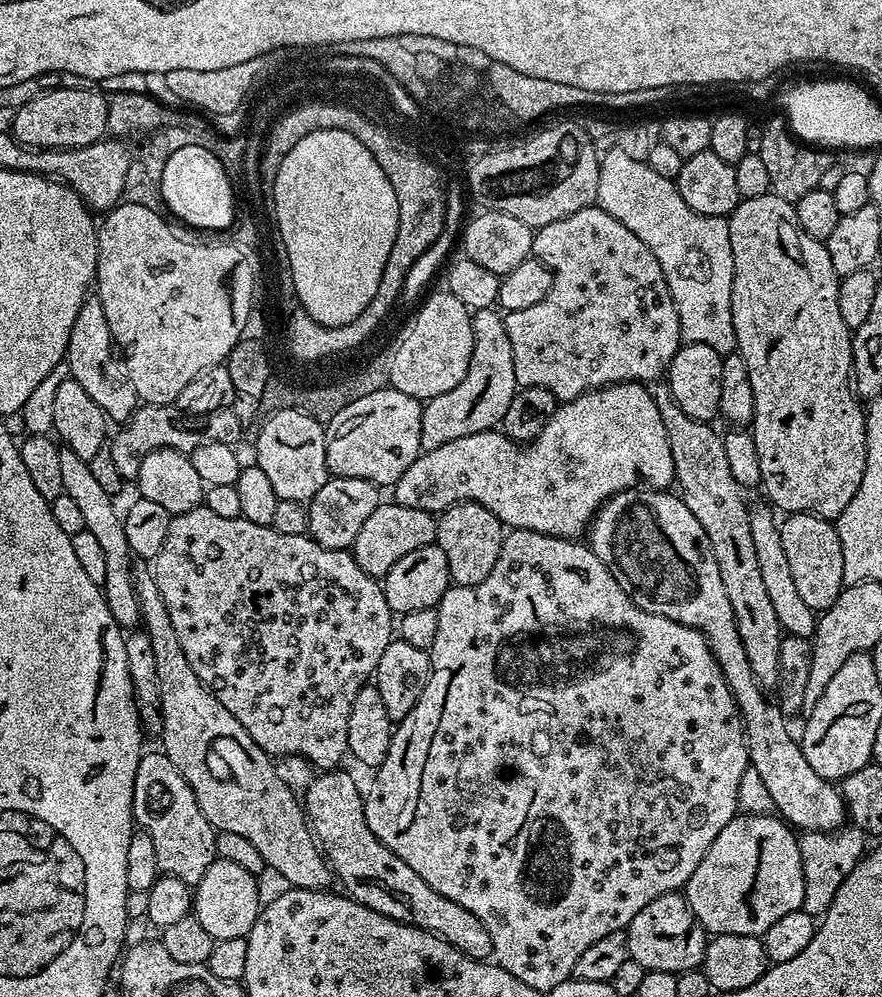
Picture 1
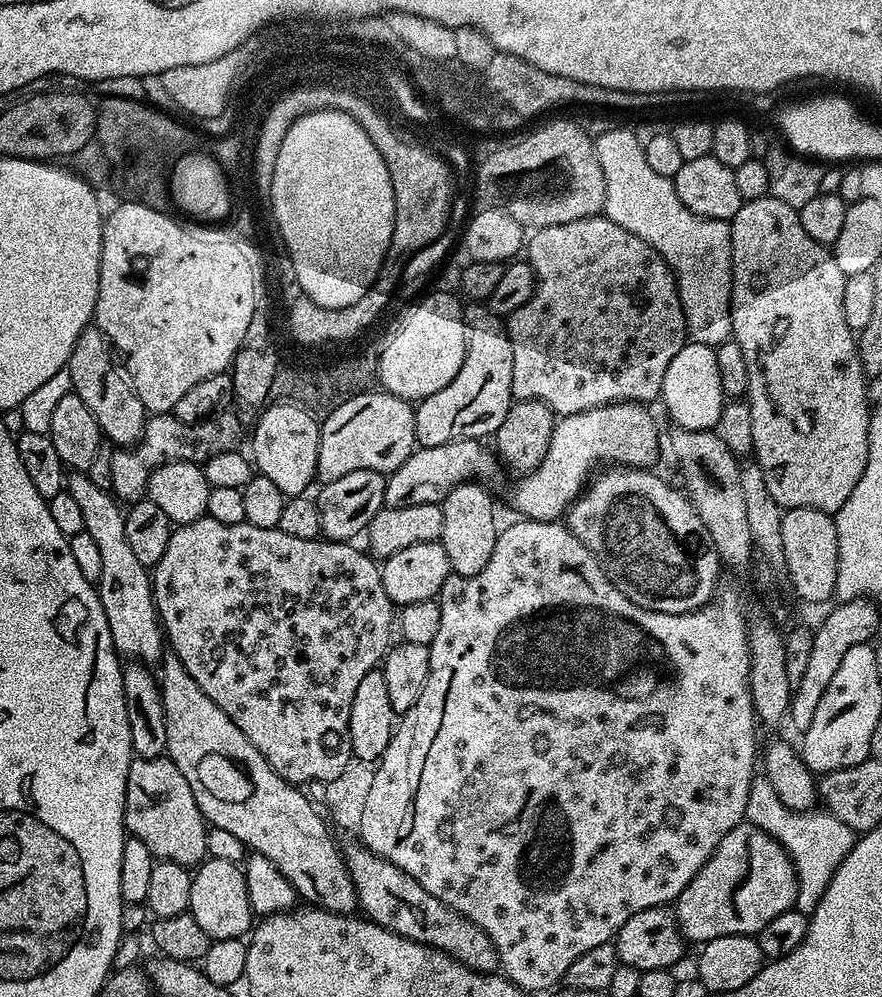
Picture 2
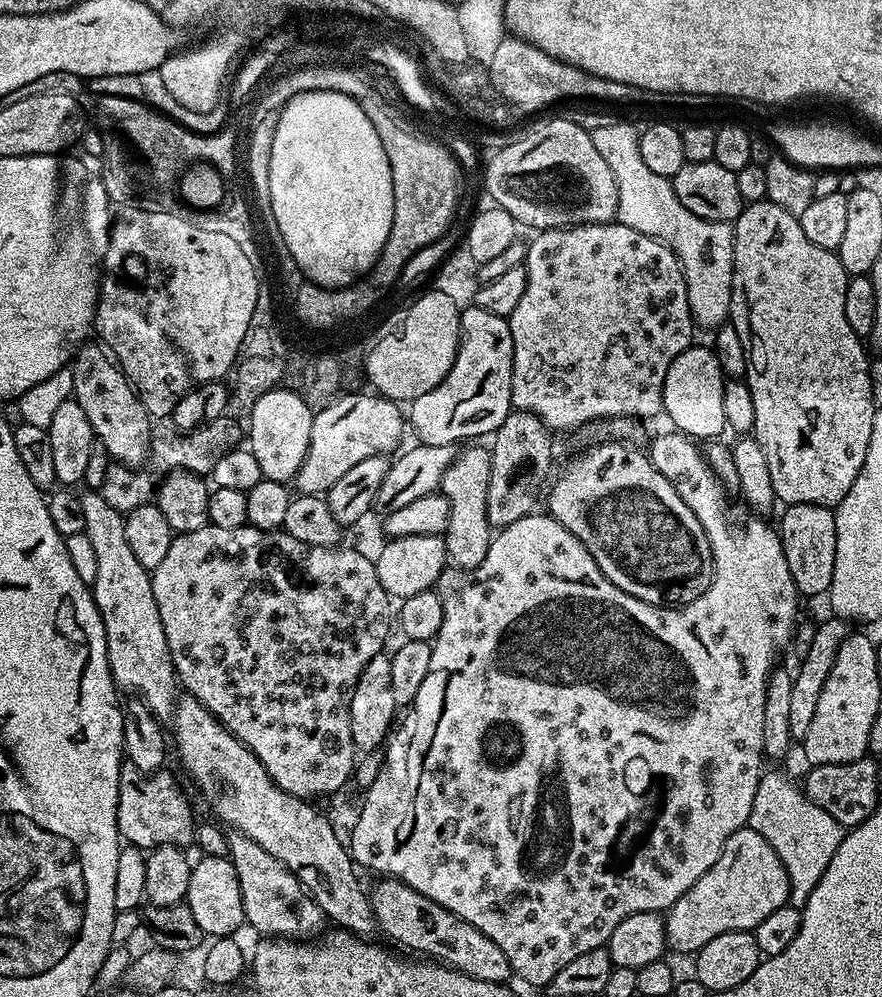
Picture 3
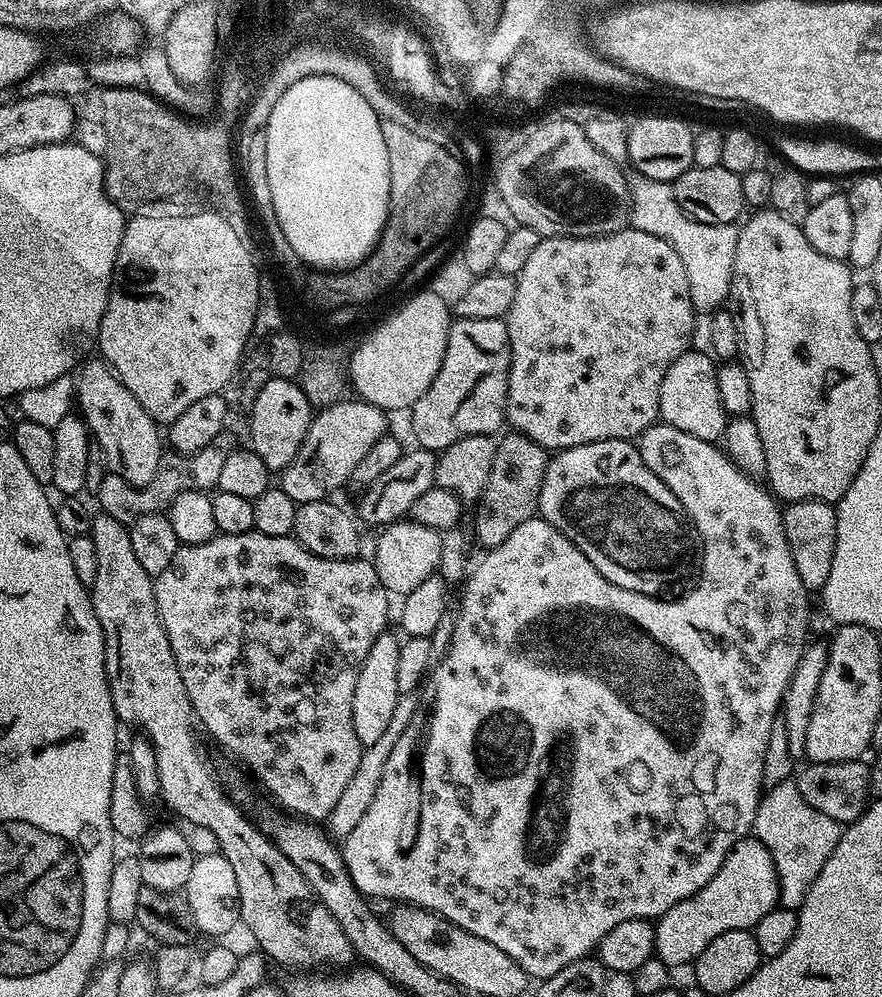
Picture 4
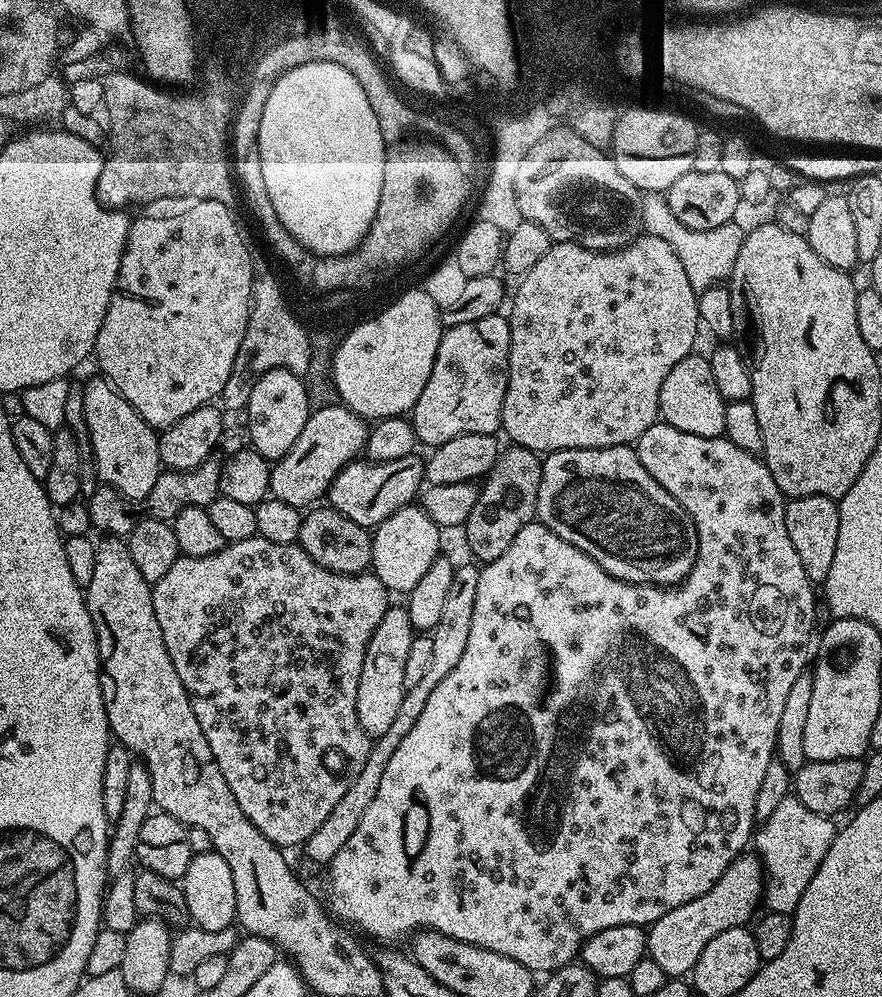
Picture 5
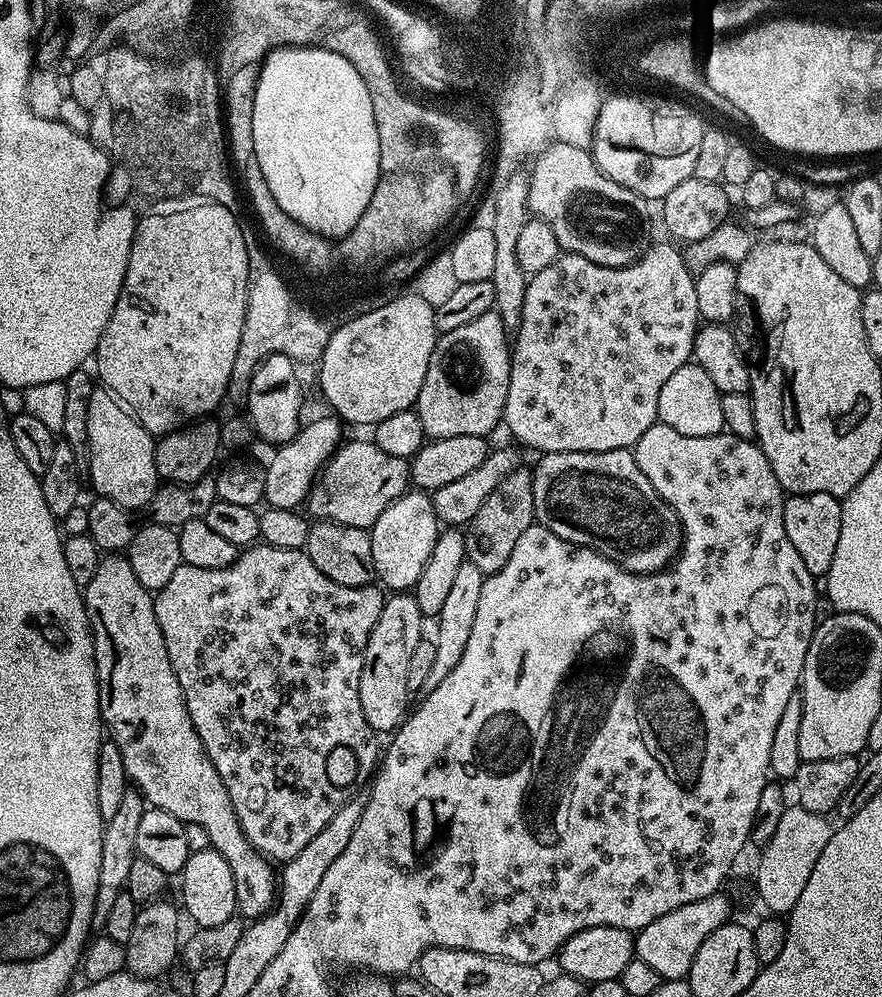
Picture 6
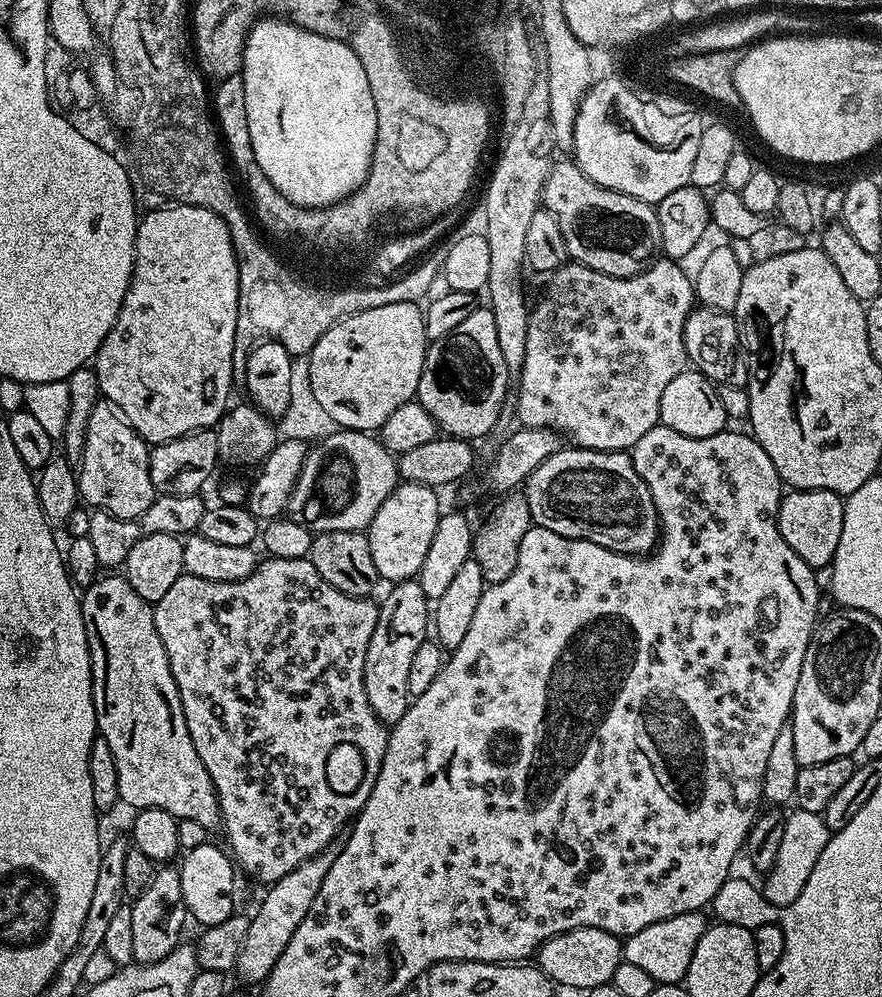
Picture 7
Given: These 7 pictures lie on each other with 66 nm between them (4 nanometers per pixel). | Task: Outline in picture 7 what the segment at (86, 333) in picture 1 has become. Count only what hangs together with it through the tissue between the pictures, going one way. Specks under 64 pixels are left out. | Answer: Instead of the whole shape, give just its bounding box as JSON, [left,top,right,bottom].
[78,399,157,520]

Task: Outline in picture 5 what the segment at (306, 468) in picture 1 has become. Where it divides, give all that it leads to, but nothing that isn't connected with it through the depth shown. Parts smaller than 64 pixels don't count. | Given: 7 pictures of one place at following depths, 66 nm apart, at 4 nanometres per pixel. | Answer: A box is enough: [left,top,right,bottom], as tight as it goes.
[246,368,310,462]

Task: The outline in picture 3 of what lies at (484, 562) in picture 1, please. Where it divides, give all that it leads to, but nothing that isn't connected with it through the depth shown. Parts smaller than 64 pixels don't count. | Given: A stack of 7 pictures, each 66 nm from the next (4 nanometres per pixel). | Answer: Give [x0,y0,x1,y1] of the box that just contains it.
[439,446,494,568]

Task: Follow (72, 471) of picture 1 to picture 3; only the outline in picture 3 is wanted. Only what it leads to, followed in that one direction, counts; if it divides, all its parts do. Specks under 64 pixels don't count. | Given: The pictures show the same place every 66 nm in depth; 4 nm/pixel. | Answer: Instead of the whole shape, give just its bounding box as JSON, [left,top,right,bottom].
[80,490,178,717]

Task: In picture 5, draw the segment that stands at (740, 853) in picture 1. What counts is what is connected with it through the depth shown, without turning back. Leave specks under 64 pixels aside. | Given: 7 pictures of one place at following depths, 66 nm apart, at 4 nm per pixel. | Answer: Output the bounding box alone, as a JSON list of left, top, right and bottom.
[647,855,764,978]

